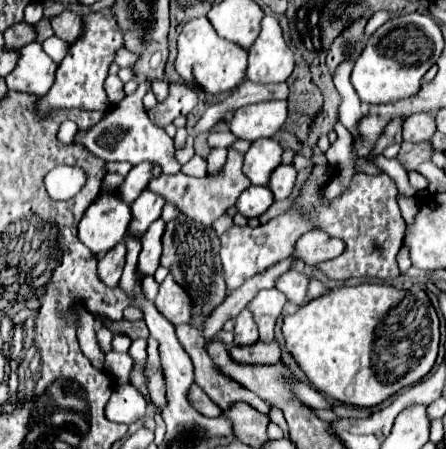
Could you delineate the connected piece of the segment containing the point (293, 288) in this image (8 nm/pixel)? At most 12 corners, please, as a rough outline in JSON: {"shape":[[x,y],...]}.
{"shape":[[290,270],[278,278],[276,288],[290,302],[302,306],[310,278]]}

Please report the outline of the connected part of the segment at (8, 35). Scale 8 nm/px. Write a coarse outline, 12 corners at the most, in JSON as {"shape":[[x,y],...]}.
{"shape":[[28,22],[14,24],[4,38],[8,46],[36,40],[36,28]]}

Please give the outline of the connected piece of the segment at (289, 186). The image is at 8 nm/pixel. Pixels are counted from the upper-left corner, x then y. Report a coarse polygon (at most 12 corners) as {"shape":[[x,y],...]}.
{"shape":[[280,164],[270,178],[276,200],[292,194],[296,168]]}

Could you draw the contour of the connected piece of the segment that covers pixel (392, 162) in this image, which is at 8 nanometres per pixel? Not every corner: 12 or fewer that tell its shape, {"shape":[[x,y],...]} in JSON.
{"shape":[[380,155],[373,163],[396,180],[402,194],[414,196],[416,190],[408,186],[408,174],[396,158]]}

